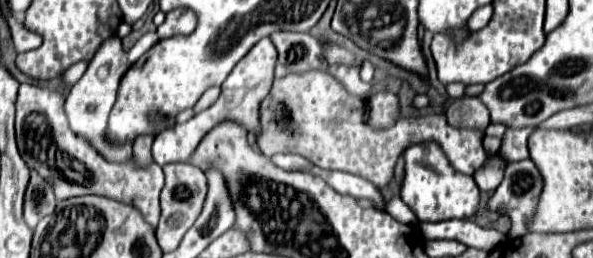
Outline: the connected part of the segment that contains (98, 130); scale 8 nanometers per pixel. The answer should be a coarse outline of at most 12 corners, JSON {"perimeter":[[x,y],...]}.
{"perimeter":[[144,34],[128,52],[106,40],[66,96],[74,134],[110,162],[128,162],[132,146],[104,138],[120,78],[154,44]]}

